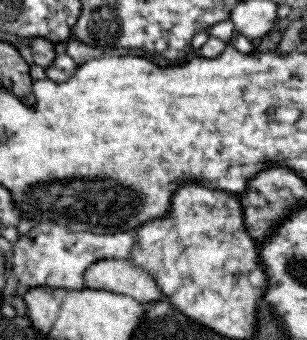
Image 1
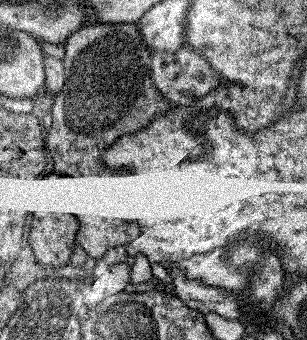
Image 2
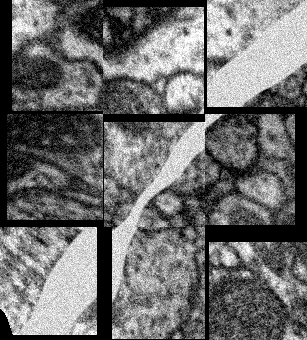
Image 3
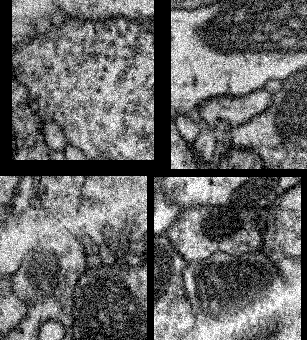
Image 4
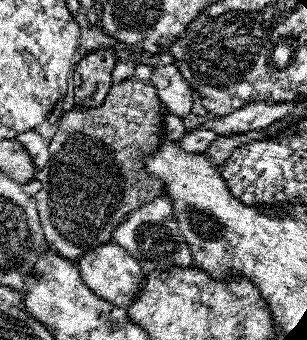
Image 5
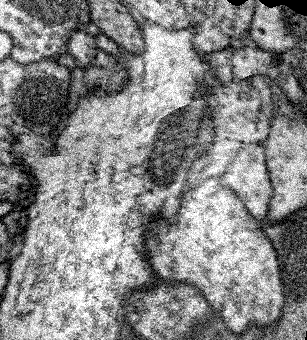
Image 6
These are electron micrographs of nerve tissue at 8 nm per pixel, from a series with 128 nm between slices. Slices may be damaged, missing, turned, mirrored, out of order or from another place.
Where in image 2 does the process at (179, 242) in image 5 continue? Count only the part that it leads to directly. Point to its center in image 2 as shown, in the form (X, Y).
(181, 76)

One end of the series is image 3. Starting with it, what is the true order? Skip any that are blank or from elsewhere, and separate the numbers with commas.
3, 4, 5, 2, 6, 1

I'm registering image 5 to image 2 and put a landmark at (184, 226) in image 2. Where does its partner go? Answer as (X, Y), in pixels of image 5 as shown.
(198, 181)

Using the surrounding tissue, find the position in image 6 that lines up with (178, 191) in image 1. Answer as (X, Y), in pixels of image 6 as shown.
(151, 198)

